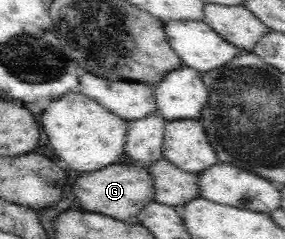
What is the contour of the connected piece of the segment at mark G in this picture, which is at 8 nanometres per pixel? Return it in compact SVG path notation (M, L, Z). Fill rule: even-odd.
M117 162L96 169L92 173L80 175L72 185L72 195L81 210L100 213L126 222L132 217L133 222L138 211L142 211L148 203L151 203L150 201L154 200L154 184L144 165Z

